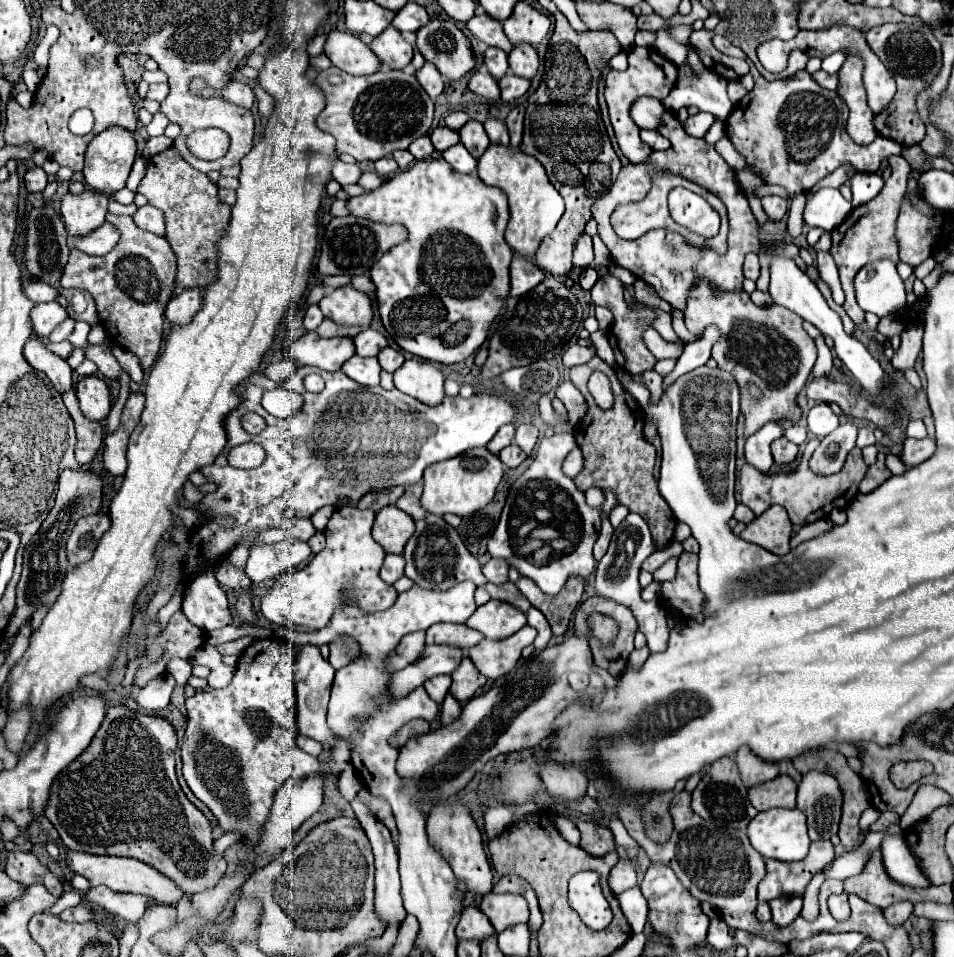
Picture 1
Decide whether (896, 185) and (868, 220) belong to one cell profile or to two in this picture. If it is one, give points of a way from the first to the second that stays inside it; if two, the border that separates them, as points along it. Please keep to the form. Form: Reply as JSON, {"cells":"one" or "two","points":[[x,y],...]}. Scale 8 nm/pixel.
{"cells":"one","points":[[889,209]]}

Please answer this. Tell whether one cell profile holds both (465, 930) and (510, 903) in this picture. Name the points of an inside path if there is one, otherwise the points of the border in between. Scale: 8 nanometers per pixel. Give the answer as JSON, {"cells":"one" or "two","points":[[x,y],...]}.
{"cells":"two","points":[[478,906],[481,909],[481,912],[483,912],[483,914],[487,916],[489,922],[491,922],[491,924],[495,927],[495,930],[498,933]]}

